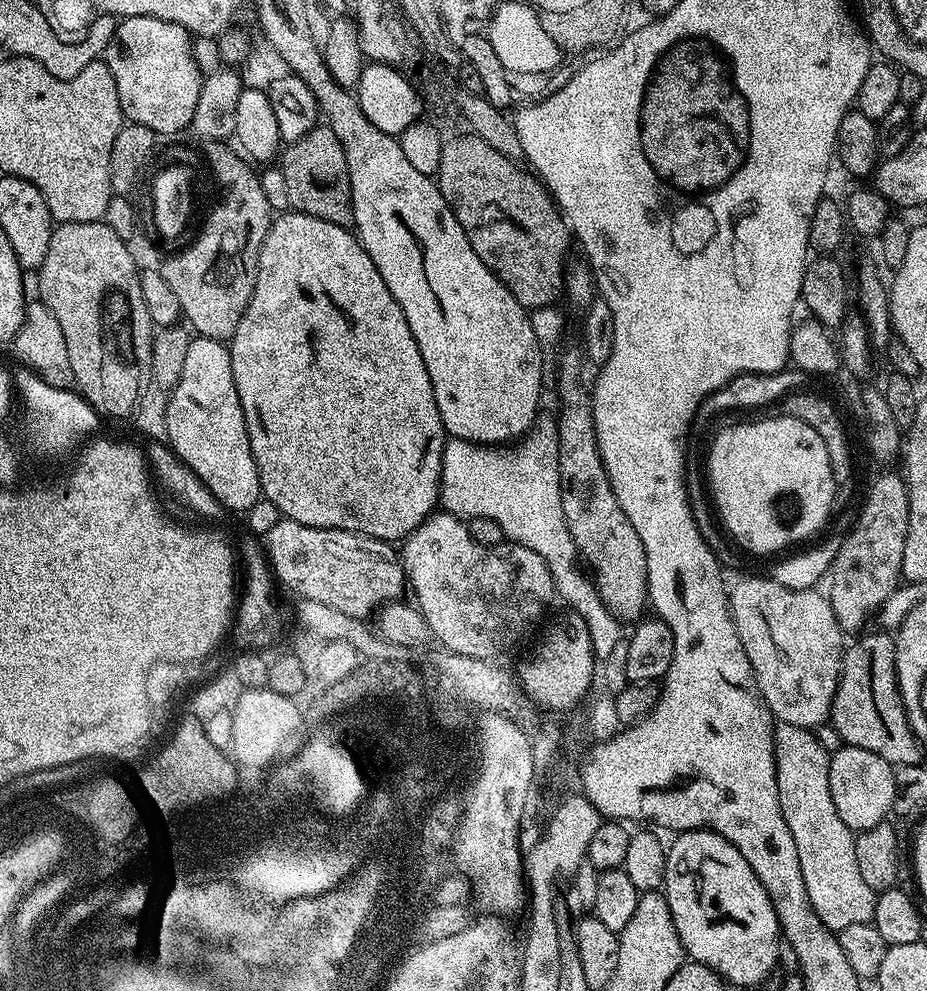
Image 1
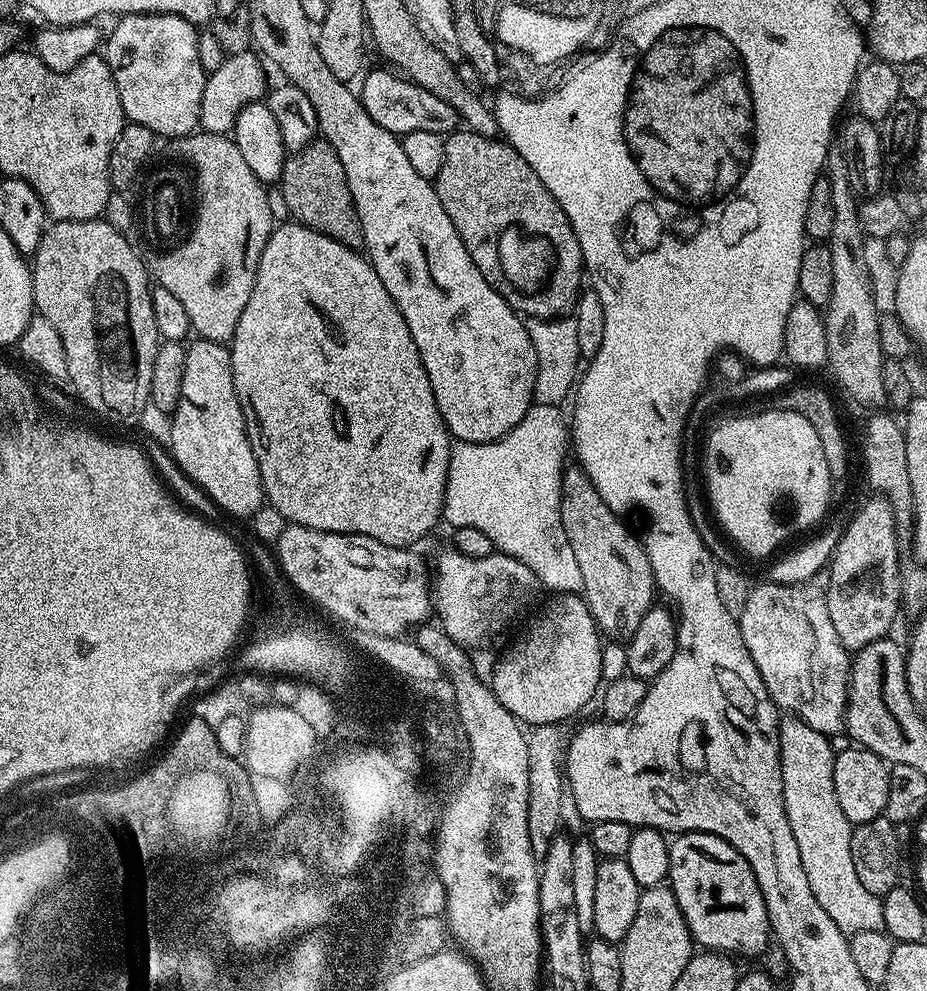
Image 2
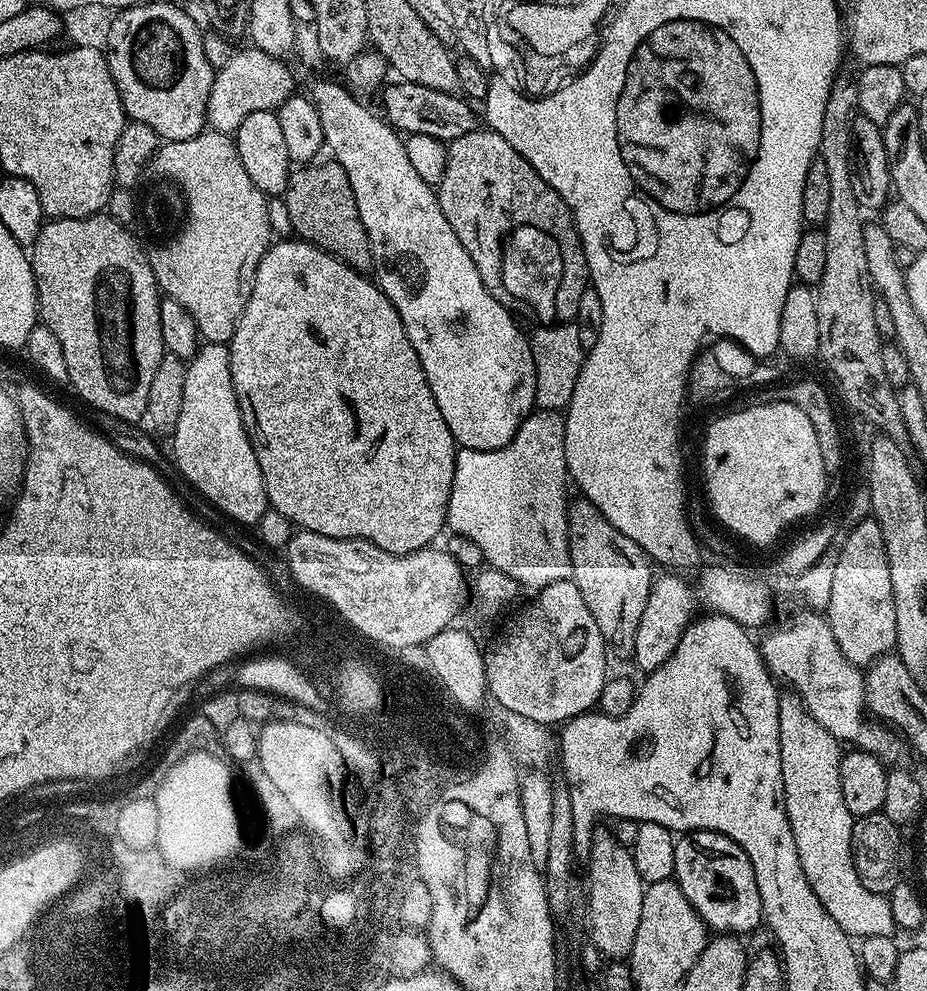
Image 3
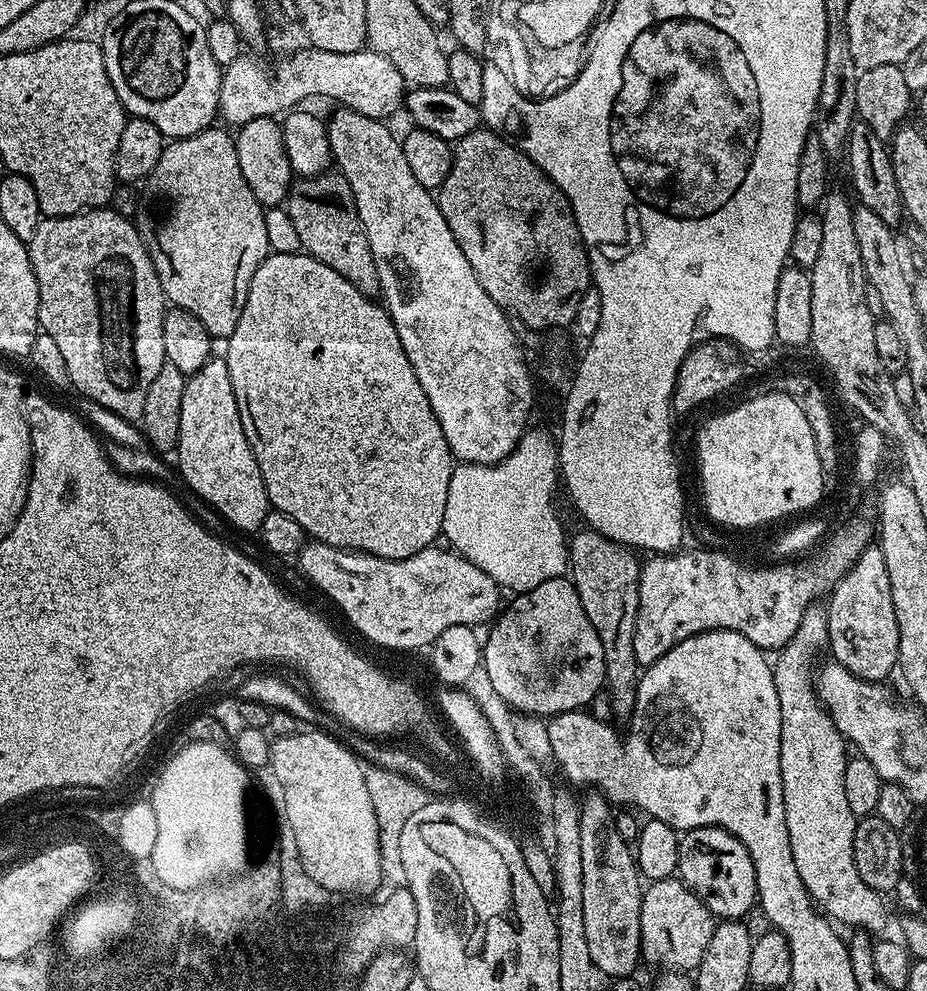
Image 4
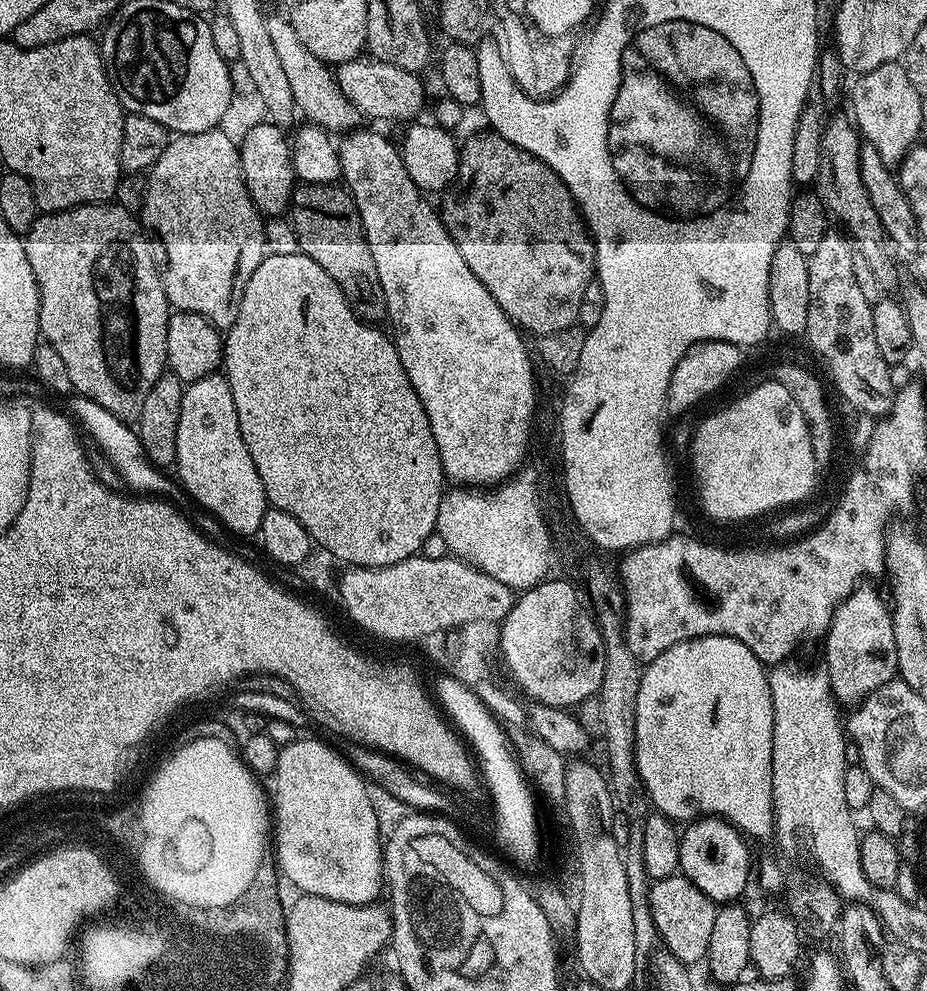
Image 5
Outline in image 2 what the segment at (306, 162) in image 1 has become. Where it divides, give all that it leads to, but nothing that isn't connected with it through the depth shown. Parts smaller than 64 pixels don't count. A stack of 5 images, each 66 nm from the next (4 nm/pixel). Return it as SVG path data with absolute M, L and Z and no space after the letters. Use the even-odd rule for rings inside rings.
M317 138L306 145L300 152L293 152L284 161L284 169L278 181L278 187L284 192L286 206L289 207L288 215L295 223L304 224L310 230L318 230L338 242L342 242L347 248L359 249L364 243L362 226L358 218L358 210L354 198L350 194L350 182L346 182L346 170L328 141Z

